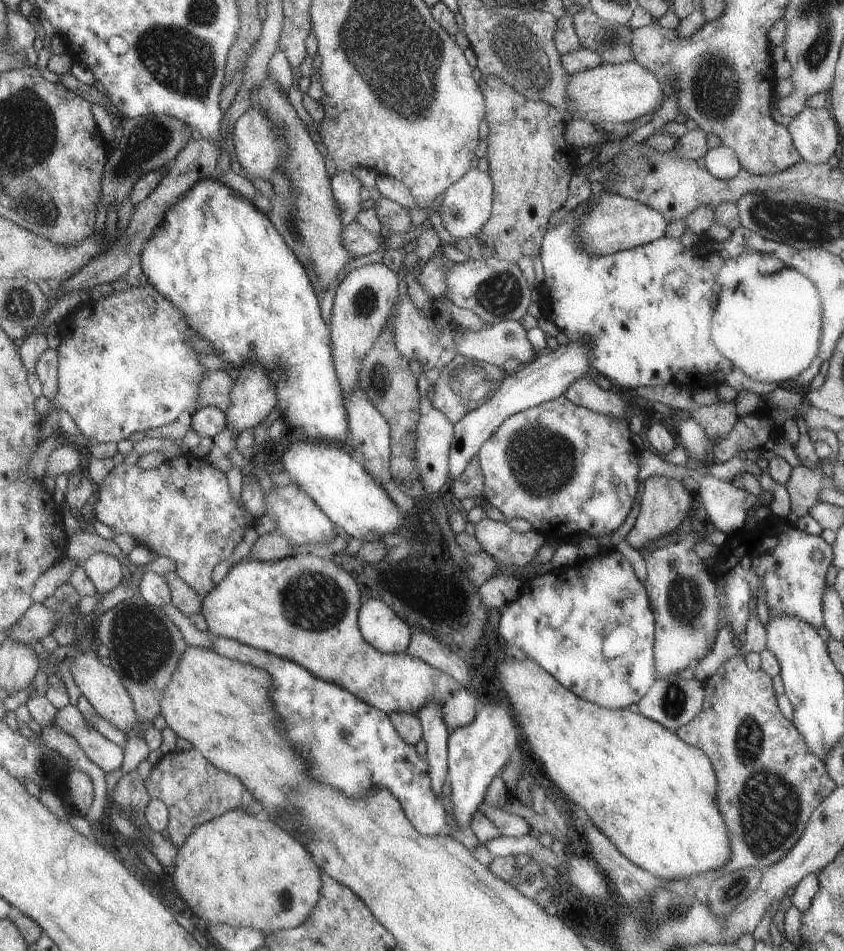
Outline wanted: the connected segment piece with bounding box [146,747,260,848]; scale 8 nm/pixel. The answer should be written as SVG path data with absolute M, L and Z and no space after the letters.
M193 747L188 751L164 754L152 767L146 785L153 799L168 804L170 821L167 830L177 848L187 840L197 825L228 810L241 809L250 815L260 813L259 804L253 800L254 796L239 778L218 769Z

